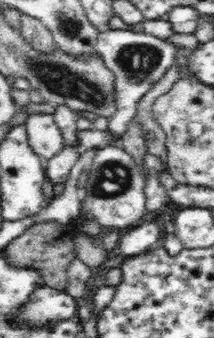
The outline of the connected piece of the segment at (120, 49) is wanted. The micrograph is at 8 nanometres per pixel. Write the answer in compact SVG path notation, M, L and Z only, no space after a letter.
M109 29L98 34L94 50L108 70L115 74L115 105L117 110L108 118L108 131L114 134L125 134L128 124L135 118L137 103L146 92L151 90L169 68L185 62L189 58L189 50L175 46L168 40L163 40L145 31Z

